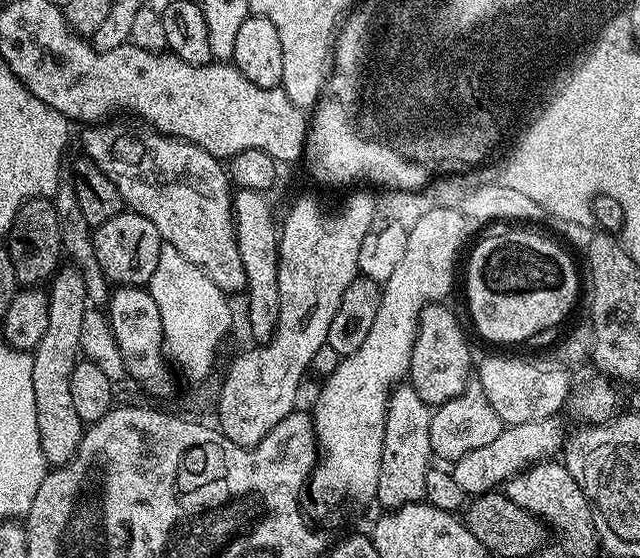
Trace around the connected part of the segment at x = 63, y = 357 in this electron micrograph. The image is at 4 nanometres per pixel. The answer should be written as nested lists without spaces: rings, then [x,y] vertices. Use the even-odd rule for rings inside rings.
[[[75,267],[61,268],[59,272],[57,272],[55,276],[51,278],[50,286],[51,285],[52,289],[49,288],[47,290],[48,306],[50,307],[50,324],[46,326],[46,335],[42,335],[42,339],[36,344],[35,349],[31,350],[31,354],[32,366],[34,367],[34,407],[36,408],[36,414],[38,415],[38,435],[40,436],[42,455],[44,456],[45,462],[47,462],[49,466],[59,467],[61,465],[68,464],[68,462],[72,460],[73,455],[78,451],[80,440],[84,437],[84,430],[86,428],[86,425],[80,421],[78,412],[74,411],[73,396],[70,395],[70,379],[71,372],[74,371],[78,362],[78,358],[81,356],[79,340],[82,334],[82,321],[84,313],[90,308],[90,302],[88,300],[88,296],[86,295],[86,283],[82,279],[79,269]]]

